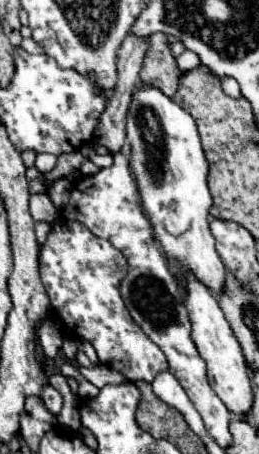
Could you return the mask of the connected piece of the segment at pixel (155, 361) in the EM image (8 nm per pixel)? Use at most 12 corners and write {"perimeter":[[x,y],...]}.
{"perimeter":[[58,219],[40,277],[64,331],[150,383],[168,361],[120,297],[126,257]]}

